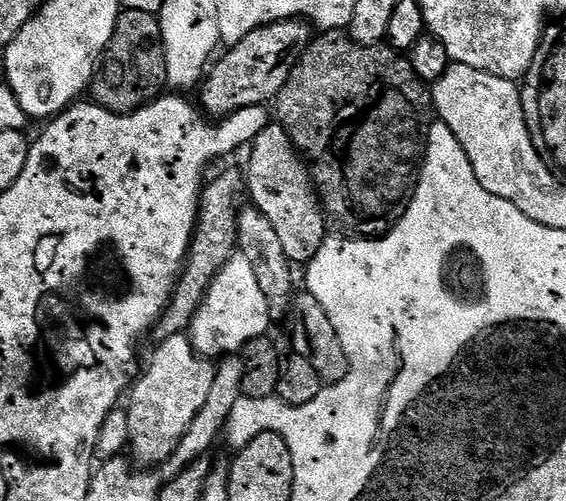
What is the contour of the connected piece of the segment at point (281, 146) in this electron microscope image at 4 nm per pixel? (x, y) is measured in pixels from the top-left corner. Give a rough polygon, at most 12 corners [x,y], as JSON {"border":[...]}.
{"border":[[278,123],[247,153],[246,193],[286,259],[324,242],[316,182]]}

